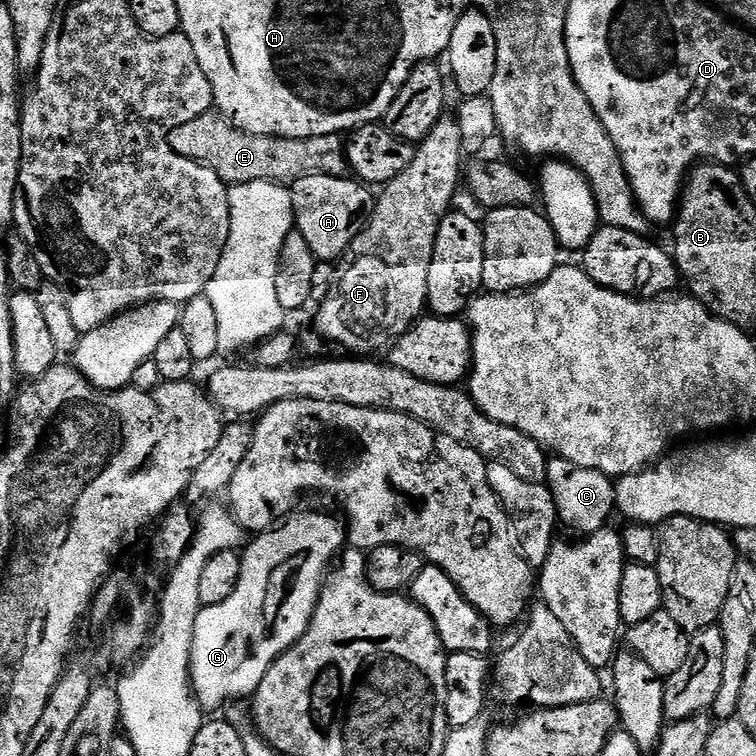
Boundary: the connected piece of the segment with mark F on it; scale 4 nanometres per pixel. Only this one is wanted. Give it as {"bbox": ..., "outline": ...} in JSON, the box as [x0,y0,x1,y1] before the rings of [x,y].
{"bbox":[316,118,466,358],"outline":[[[441,118],[441,120],[437,122],[435,126],[432,127],[432,129],[430,130],[430,134],[426,134],[426,138],[424,140],[419,141],[419,143],[415,145],[416,153],[414,154],[414,158],[410,162],[410,166],[406,166],[406,170],[402,170],[402,174],[398,174],[398,178],[394,178],[388,184],[383,185],[381,192],[384,192],[384,193],[382,193],[381,196],[379,193],[379,195],[375,197],[375,200],[372,206],[372,214],[371,216],[368,217],[368,225],[362,231],[360,231],[360,233],[358,234],[358,238],[354,238],[354,242],[350,242],[350,246],[348,247],[348,249],[345,250],[344,255],[340,257],[338,263],[335,265],[335,268],[334,268],[334,275],[332,277],[332,285],[330,286],[330,290],[326,294],[326,298],[324,300],[319,301],[317,308],[320,308],[320,309],[318,309],[316,312],[316,328],[318,331],[320,331],[321,338],[324,340],[329,340],[329,342],[332,344],[341,344],[341,346],[344,347],[346,351],[348,351],[345,353],[351,354],[353,357],[368,358],[368,357],[371,357],[373,354],[378,354],[374,352],[381,351],[380,353],[383,353],[385,349],[387,349],[390,345],[392,345],[393,342],[397,340],[402,334],[406,334],[406,330],[410,330],[410,326],[412,324],[415,324],[416,321],[419,320],[421,316],[425,315],[426,309],[428,308],[428,283],[430,282],[430,258],[434,254],[434,238],[438,234],[438,226],[442,222],[442,218],[444,216],[447,216],[450,209],[453,207],[452,199],[454,199],[456,196],[456,187],[458,187],[459,184],[461,187],[462,165],[465,163],[465,160],[466,160],[466,157],[462,150],[461,135],[459,133],[459,122],[456,118],[450,118],[450,120],[448,119],[449,118]]]}

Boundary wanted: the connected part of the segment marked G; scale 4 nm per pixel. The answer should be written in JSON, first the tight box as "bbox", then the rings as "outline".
{"bbox":[192,512,346,710],"outline":[[[299,512],[289,515],[279,526],[259,533],[253,539],[256,541],[243,549],[240,557],[242,574],[234,594],[230,594],[226,602],[218,602],[218,606],[201,608],[198,622],[194,622],[192,691],[196,693],[201,709],[209,710],[227,700],[251,697],[258,690],[262,678],[266,678],[266,670],[270,670],[272,663],[287,648],[294,646],[308,629],[325,575],[345,547],[346,528],[341,521],[339,524],[324,512]]]}

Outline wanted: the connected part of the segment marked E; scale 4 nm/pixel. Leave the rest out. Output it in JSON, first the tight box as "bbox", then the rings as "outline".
{"bbox":[168,112,349,186],"outline":[[[203,112],[190,122],[182,122],[170,130],[168,144],[182,158],[196,160],[202,166],[214,170],[226,185],[246,182],[274,182],[290,186],[295,180],[311,176],[344,176],[349,171],[344,153],[345,141],[340,136],[318,138],[278,138],[250,134],[238,130],[219,112]]]}

